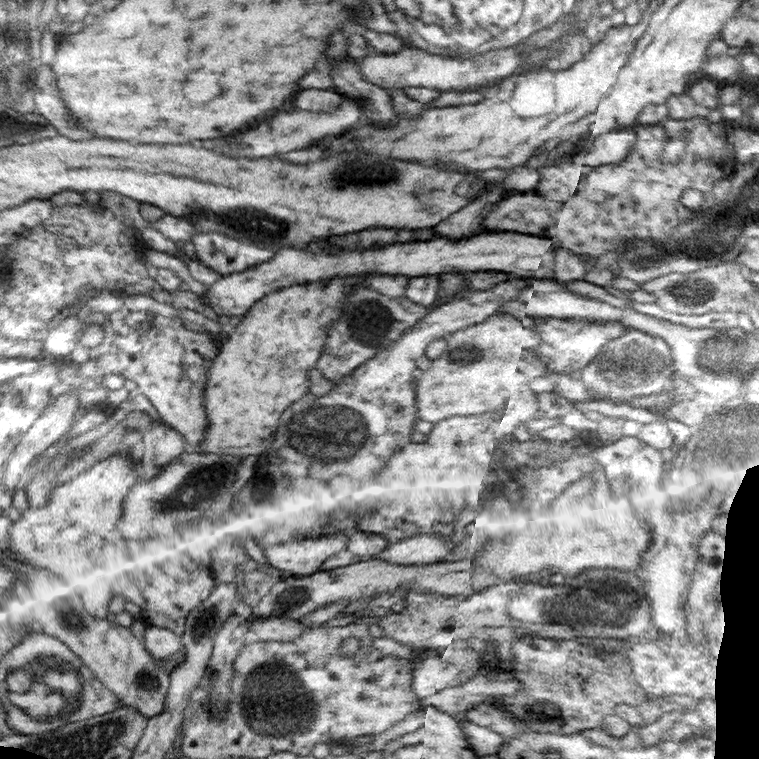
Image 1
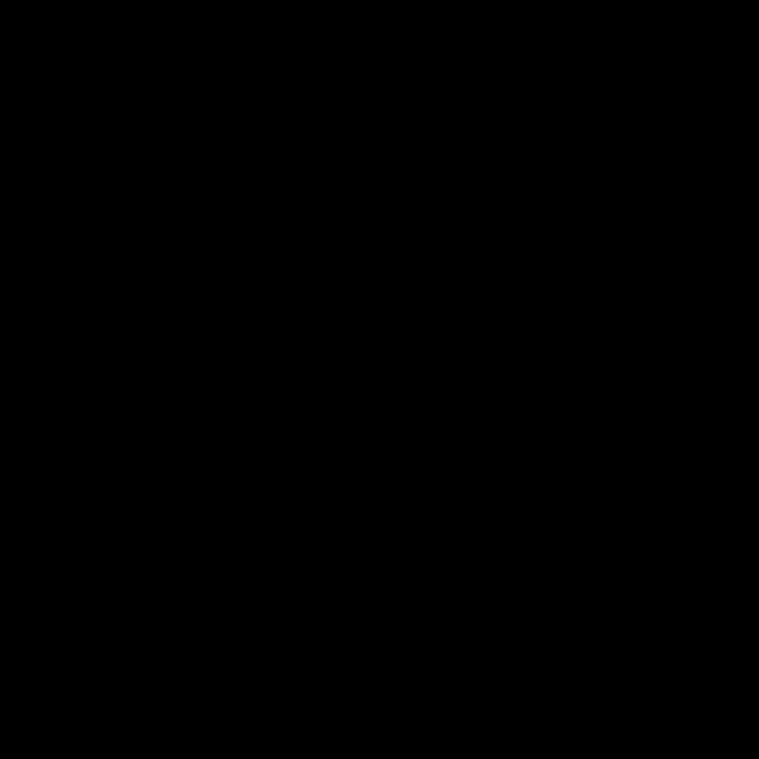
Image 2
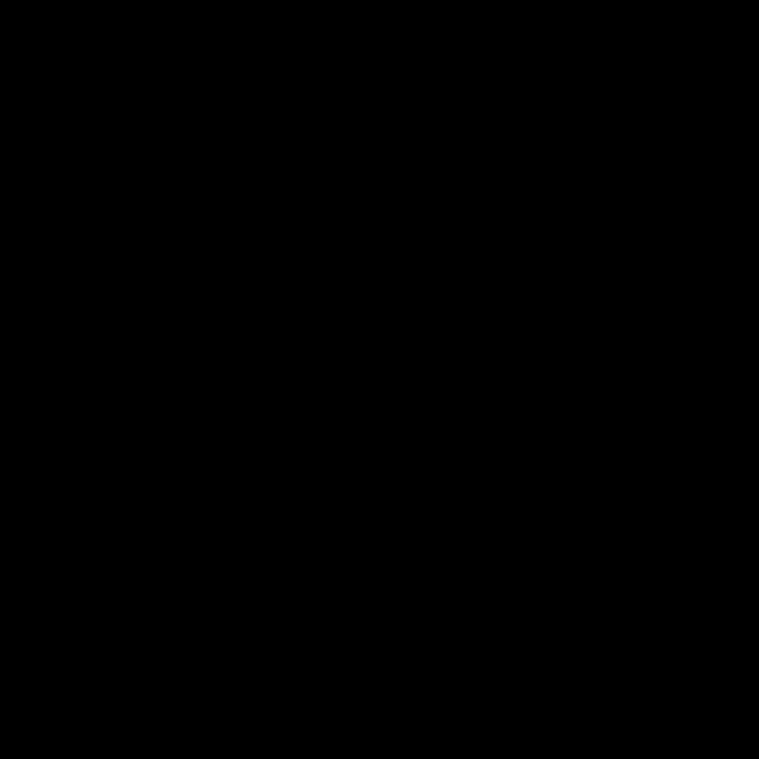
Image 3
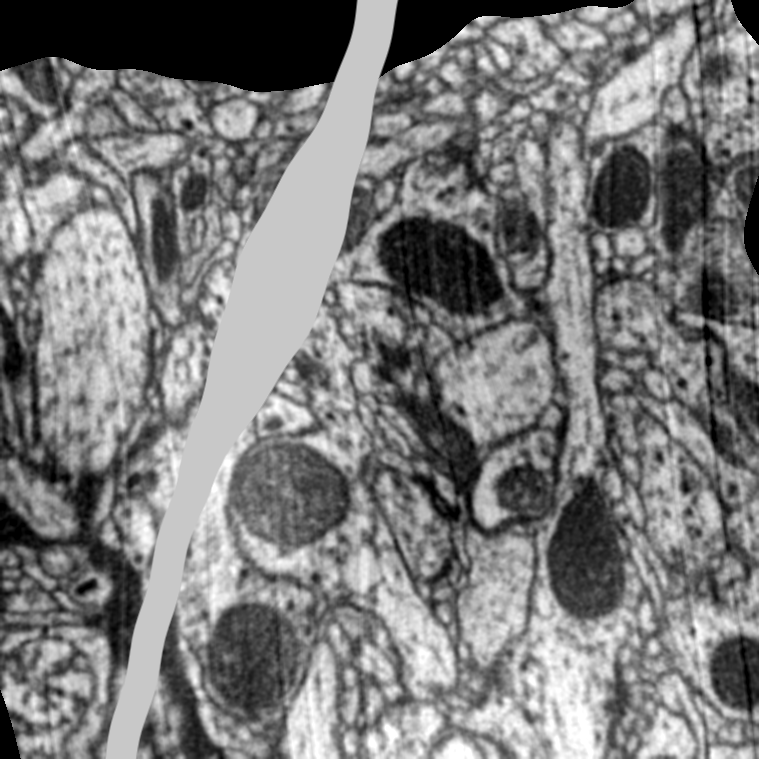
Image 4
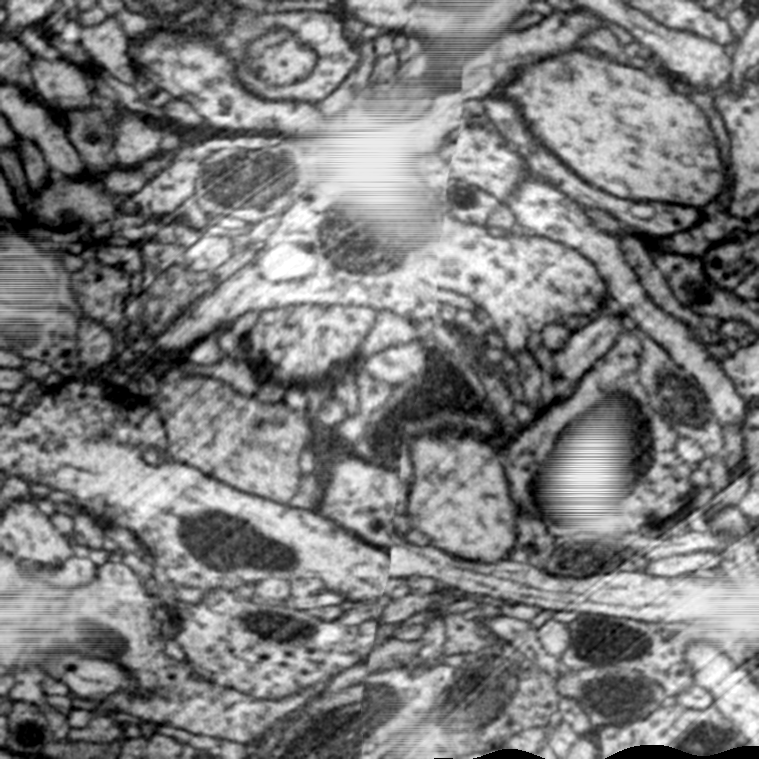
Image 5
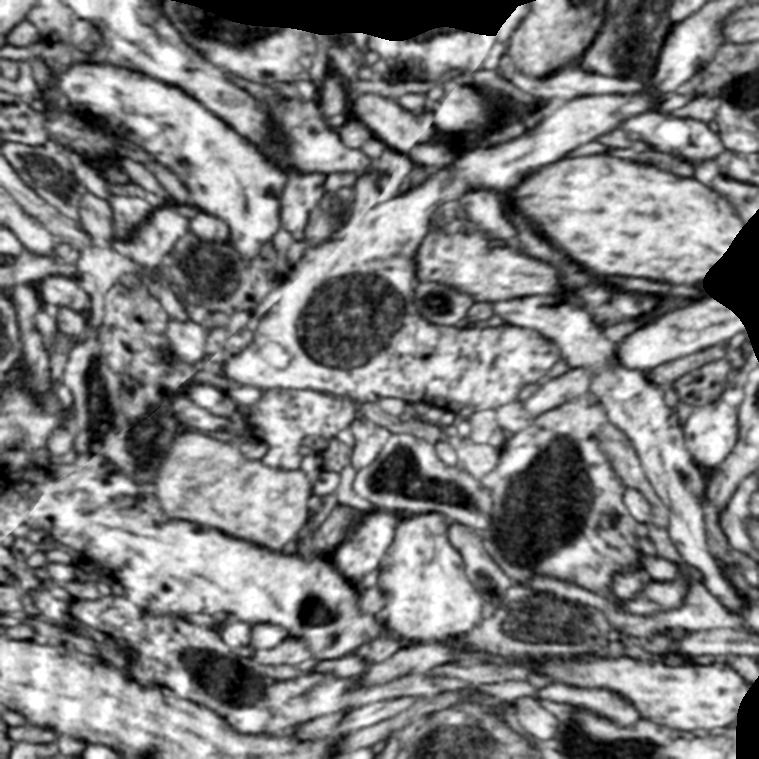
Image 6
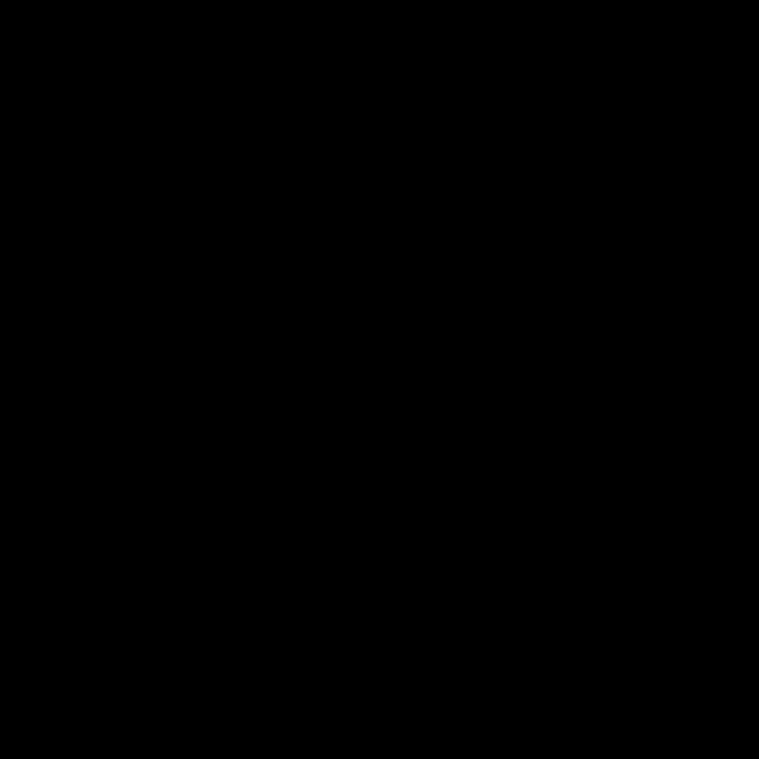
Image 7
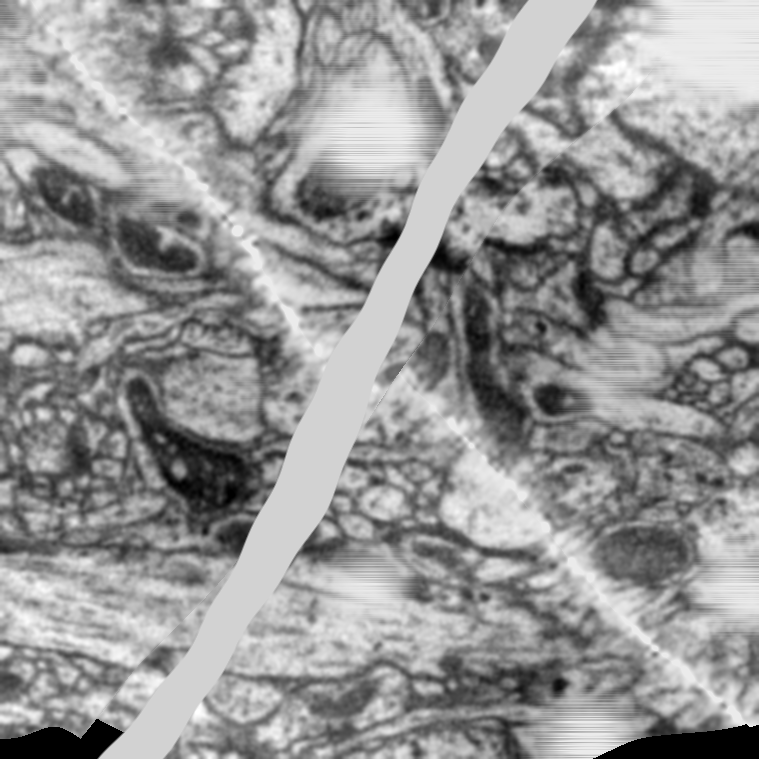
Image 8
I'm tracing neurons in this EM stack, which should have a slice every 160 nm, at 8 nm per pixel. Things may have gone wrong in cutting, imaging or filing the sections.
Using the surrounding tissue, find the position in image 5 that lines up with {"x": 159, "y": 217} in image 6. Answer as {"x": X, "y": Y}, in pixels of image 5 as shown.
{"x": 189, "y": 151}

